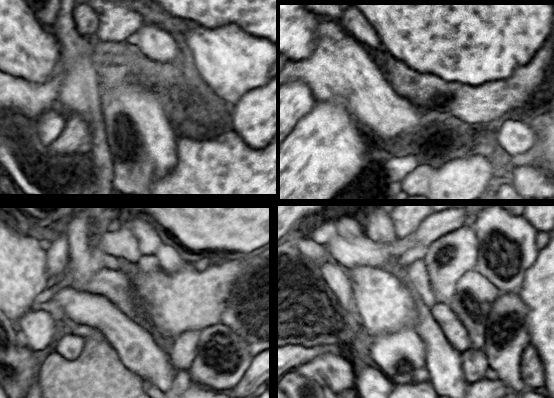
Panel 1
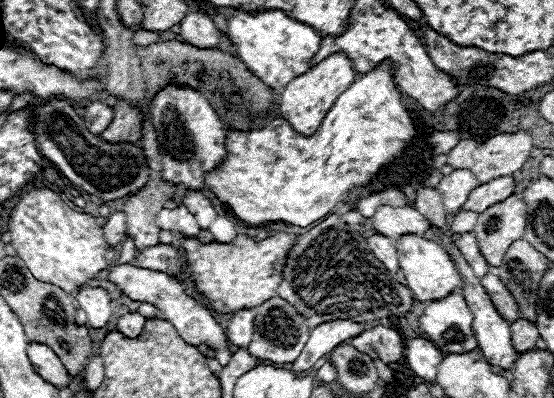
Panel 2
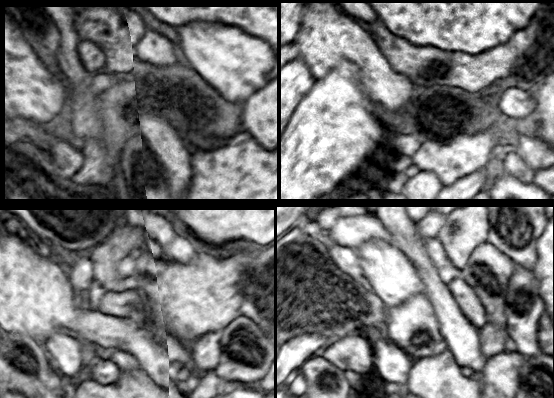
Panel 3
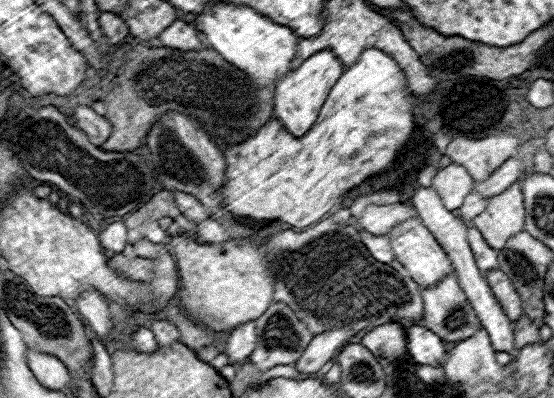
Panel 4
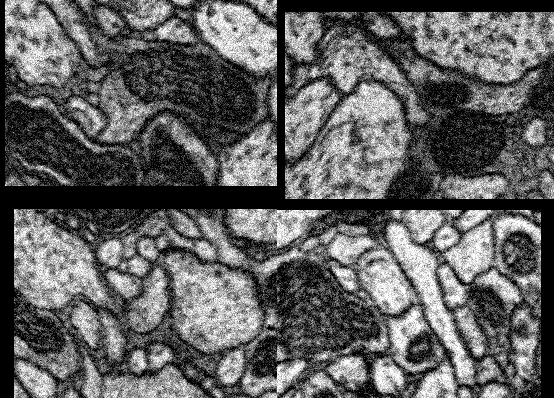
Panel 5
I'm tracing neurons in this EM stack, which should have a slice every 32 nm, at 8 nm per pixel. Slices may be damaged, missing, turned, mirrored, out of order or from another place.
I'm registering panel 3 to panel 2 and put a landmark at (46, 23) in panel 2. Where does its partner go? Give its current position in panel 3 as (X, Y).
(9, 72)

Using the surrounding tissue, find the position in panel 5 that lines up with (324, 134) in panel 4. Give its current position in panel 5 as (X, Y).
(318, 163)

